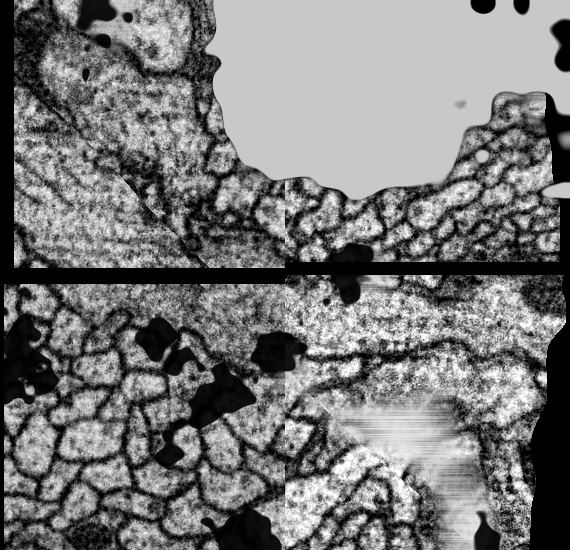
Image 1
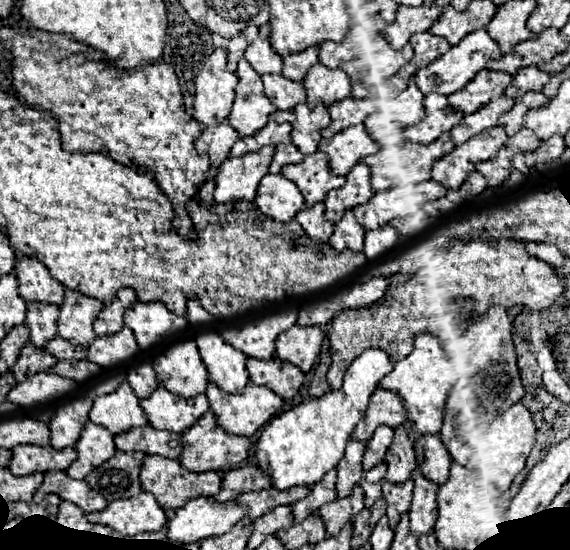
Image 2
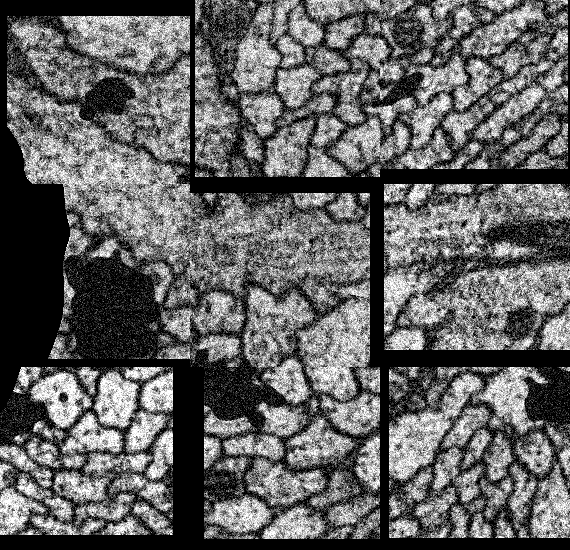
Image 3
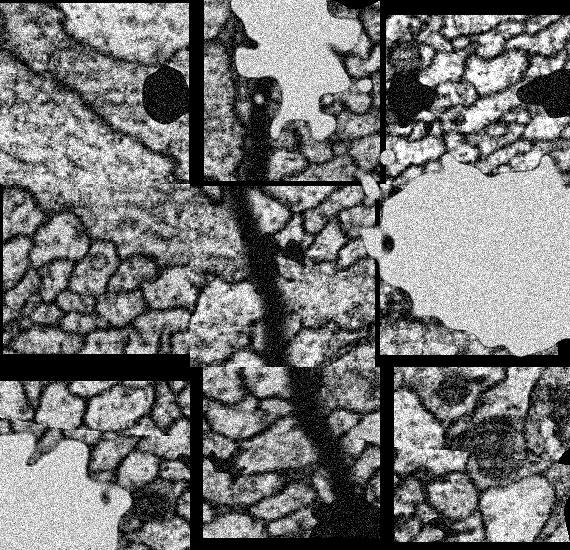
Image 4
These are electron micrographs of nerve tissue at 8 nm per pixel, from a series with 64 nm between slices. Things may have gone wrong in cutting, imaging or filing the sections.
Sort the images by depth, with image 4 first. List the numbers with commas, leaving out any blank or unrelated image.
4, 3, 2, 1

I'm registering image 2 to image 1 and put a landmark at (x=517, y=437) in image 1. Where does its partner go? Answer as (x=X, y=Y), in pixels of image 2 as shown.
(x=544, y=329)

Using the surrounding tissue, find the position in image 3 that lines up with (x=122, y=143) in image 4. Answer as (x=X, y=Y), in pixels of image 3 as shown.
(x=131, y=154)

